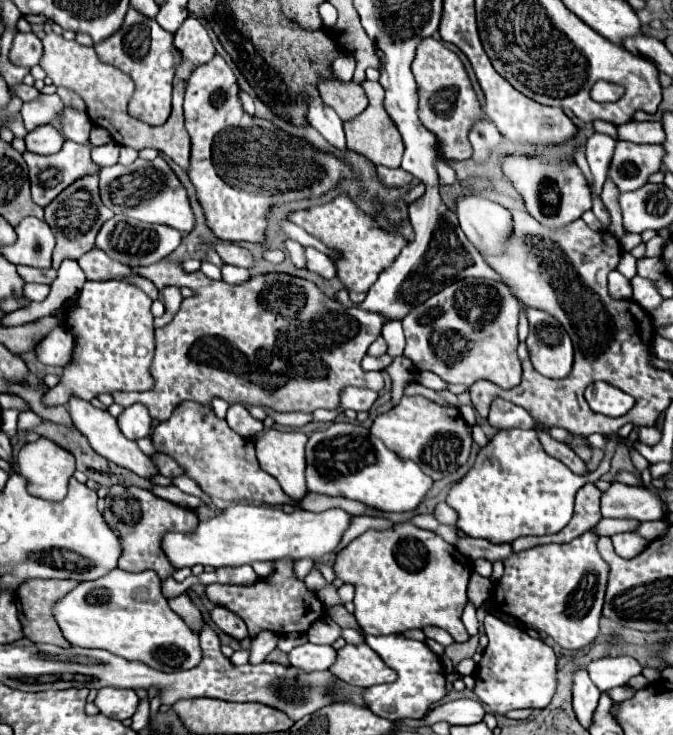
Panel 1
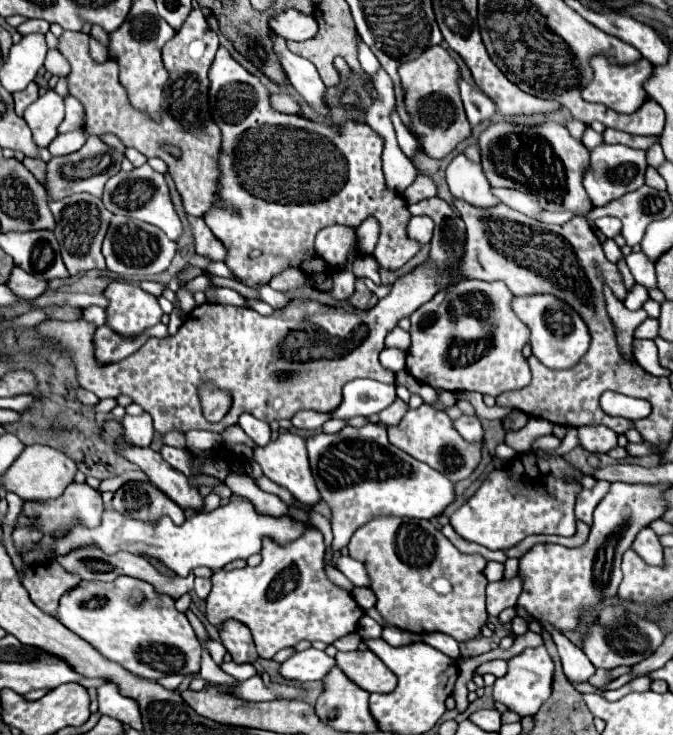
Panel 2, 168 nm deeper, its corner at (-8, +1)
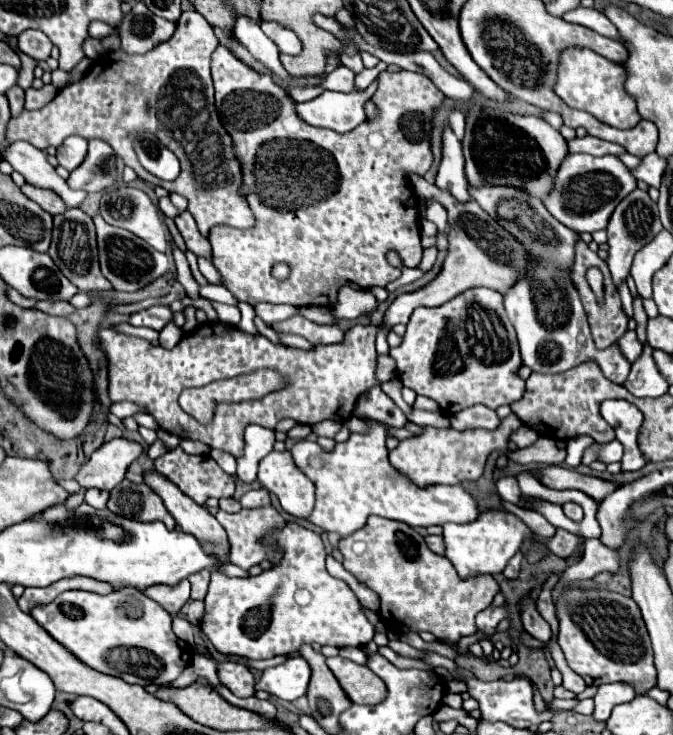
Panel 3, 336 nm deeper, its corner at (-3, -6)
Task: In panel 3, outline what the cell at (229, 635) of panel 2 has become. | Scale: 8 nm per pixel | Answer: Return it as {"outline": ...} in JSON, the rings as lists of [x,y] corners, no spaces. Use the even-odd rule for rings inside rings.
{"outline":[[[222,661],[222,663],[218,663],[218,675],[220,675],[220,683],[226,685],[234,695],[238,695],[238,697],[254,695],[256,683],[254,683],[250,669],[244,663]]]}

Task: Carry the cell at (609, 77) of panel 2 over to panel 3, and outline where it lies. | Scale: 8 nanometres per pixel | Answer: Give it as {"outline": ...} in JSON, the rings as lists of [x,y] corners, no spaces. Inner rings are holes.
{"outline":[[[572,47],[560,59],[556,93],[572,109],[588,111],[590,115],[594,115],[596,119],[600,119],[606,125],[612,125],[618,129],[630,129],[630,127],[638,125],[640,113],[636,111],[634,99],[626,93],[624,81],[626,81],[624,65],[612,63],[612,61],[604,59],[602,55],[590,51],[590,49]]]}

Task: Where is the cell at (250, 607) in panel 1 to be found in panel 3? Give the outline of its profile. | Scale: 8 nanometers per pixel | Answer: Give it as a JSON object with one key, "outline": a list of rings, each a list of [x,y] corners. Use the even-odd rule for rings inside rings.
{"outline":[[[286,521],[280,529],[270,529],[262,545],[268,547],[268,551],[280,551],[282,559],[274,563],[272,567],[264,569],[258,577],[224,577],[216,571],[212,571],[210,589],[206,595],[206,613],[200,621],[200,627],[208,641],[220,651],[220,653],[232,653],[242,655],[248,659],[270,659],[274,655],[282,653],[296,653],[302,645],[334,645],[334,647],[364,647],[374,637],[374,625],[366,619],[364,611],[360,609],[360,603],[352,589],[340,581],[334,579],[326,567],[324,567],[324,543],[318,533]]]}

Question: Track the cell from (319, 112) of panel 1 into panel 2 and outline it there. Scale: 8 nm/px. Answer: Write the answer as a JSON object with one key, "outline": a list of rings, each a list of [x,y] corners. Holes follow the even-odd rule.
{"outline":[[[269,32],[271,40],[273,40],[273,52],[287,76],[287,80],[291,82],[291,86],[319,112],[319,114],[327,114],[327,106],[323,104],[323,94],[325,94],[325,84],[321,82],[315,66],[293,54],[289,48],[287,48],[287,40],[275,32]]]}

